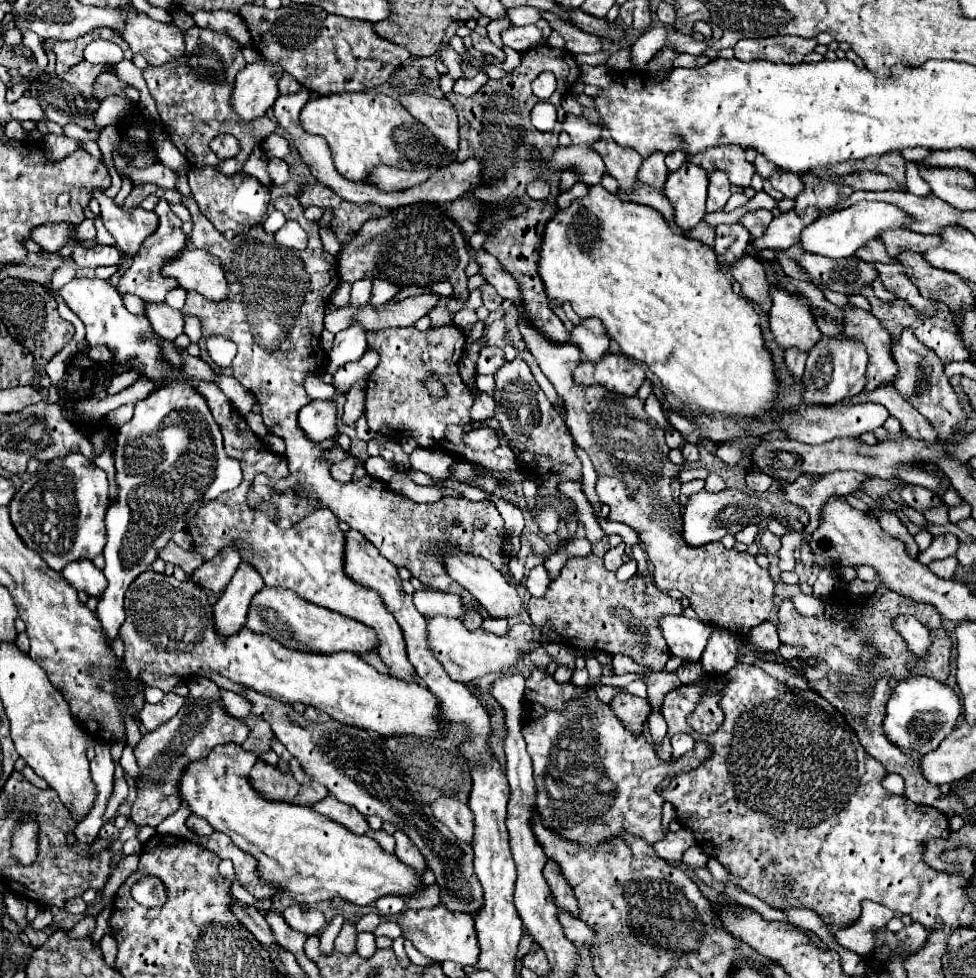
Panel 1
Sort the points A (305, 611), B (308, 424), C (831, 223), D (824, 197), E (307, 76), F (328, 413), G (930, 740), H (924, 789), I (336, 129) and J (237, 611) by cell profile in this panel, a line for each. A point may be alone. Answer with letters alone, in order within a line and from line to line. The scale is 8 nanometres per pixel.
A
B F
C
D
E
G
H
I
J

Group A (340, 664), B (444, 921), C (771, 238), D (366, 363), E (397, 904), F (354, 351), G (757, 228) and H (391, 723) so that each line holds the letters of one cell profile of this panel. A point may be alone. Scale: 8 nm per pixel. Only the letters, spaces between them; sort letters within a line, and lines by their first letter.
A H
B
C
D
E
F
G

